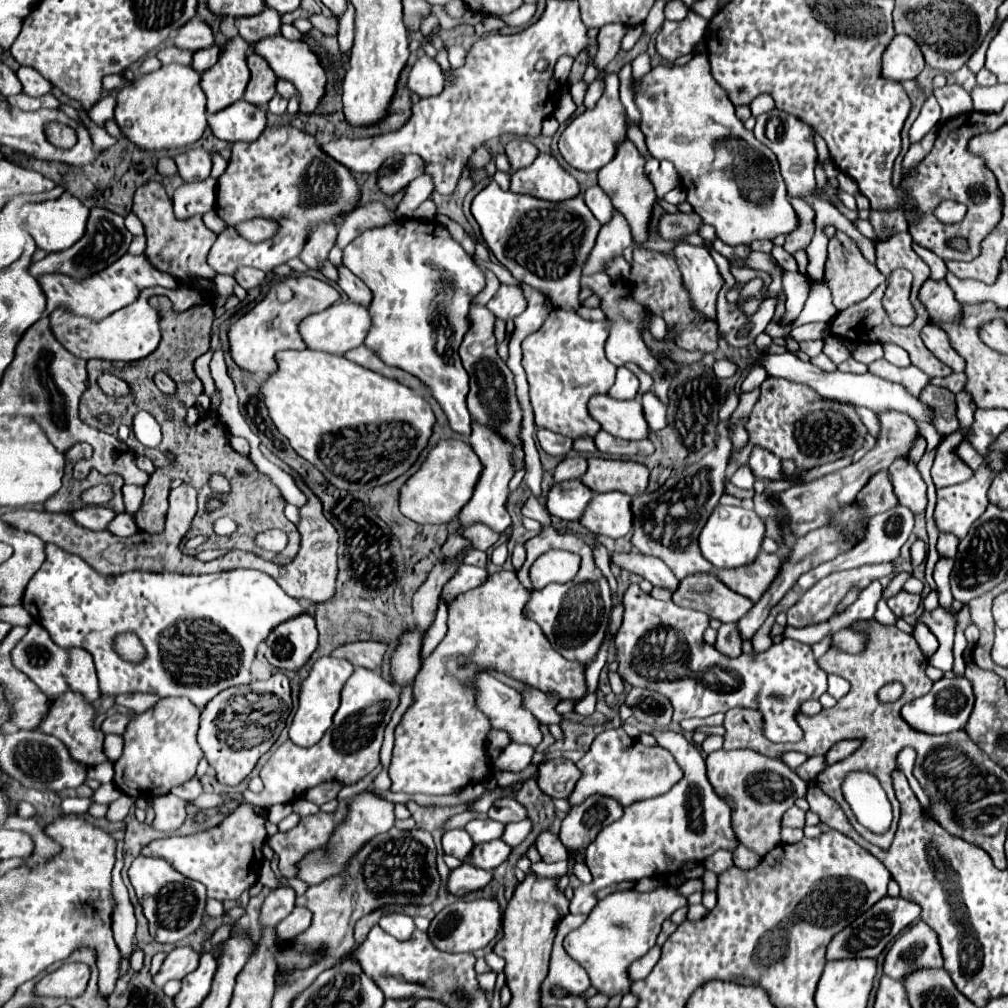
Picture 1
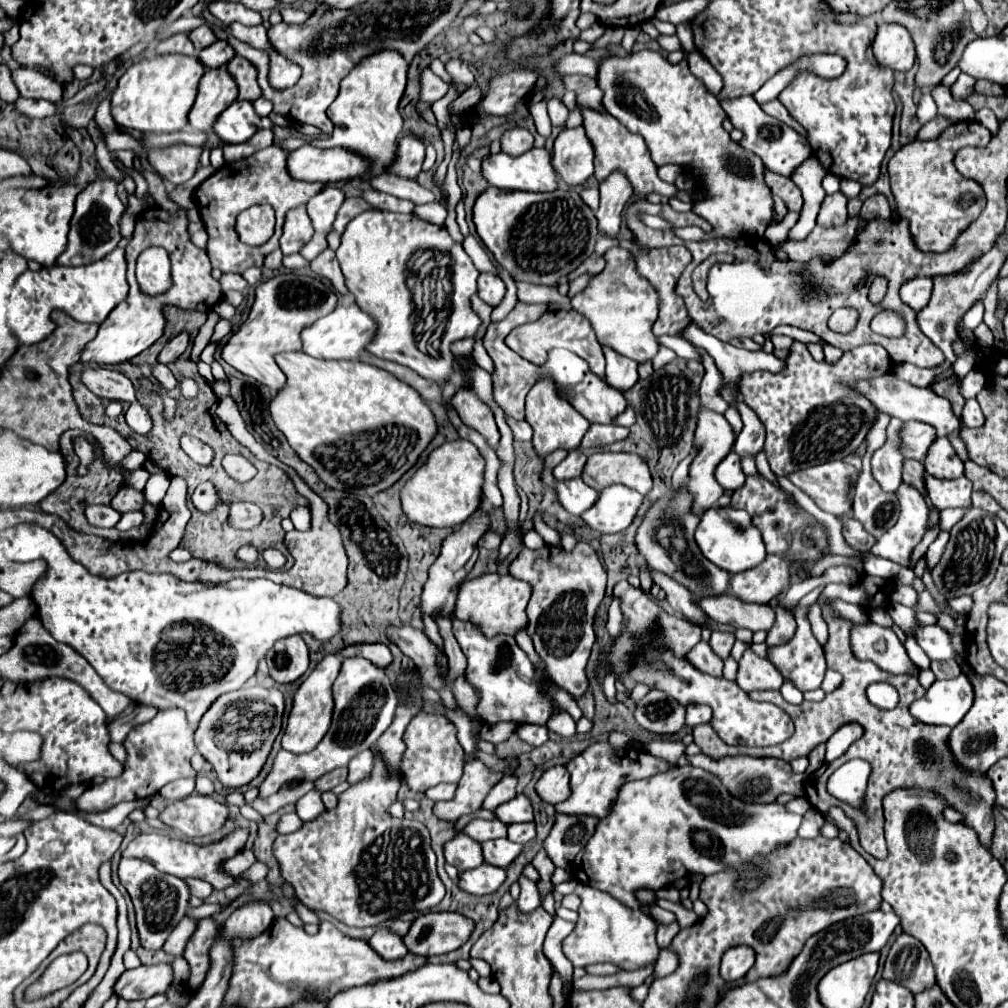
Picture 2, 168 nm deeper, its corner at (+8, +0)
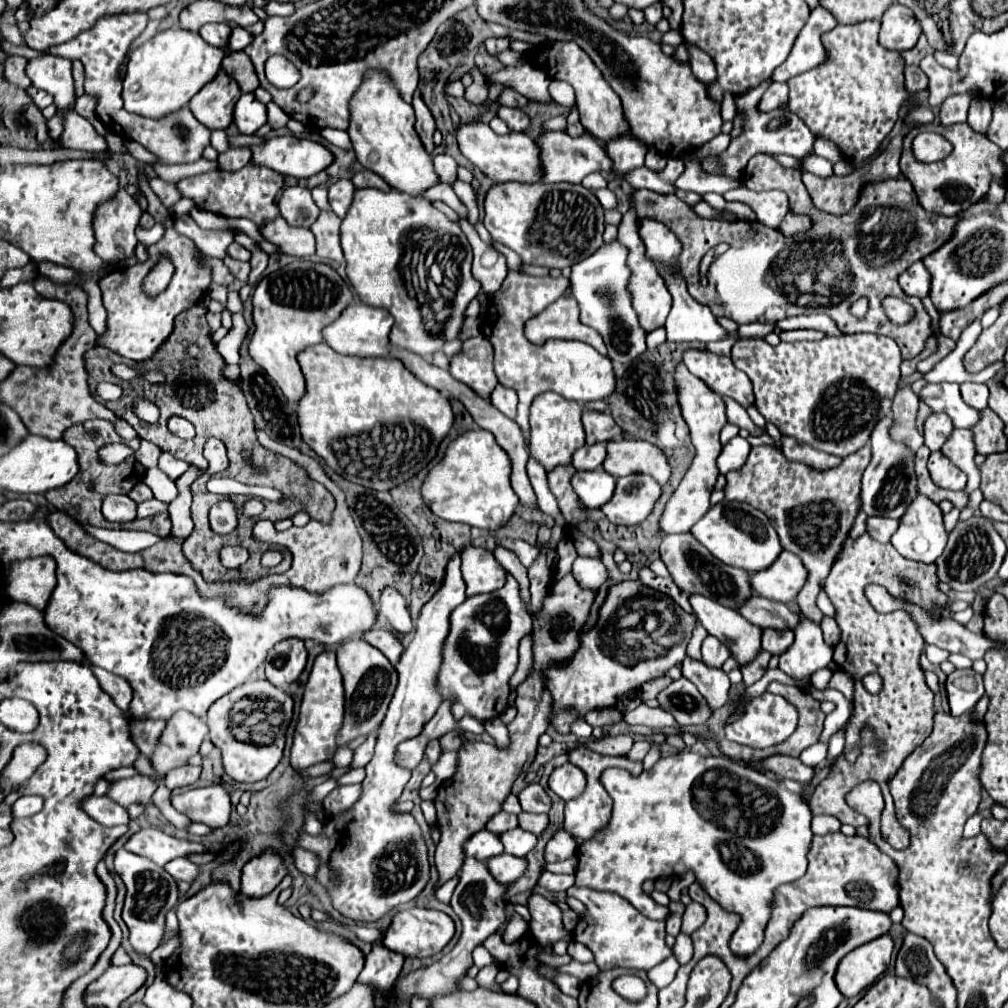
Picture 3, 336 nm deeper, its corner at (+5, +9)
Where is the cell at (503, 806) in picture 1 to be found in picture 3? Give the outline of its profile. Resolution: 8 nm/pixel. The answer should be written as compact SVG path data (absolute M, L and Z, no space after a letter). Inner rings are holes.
M538 782L528 784L522 792L520 792L520 804L524 808L524 812L532 812L532 814L546 814L552 806L552 800L546 792L546 788L542 788Z

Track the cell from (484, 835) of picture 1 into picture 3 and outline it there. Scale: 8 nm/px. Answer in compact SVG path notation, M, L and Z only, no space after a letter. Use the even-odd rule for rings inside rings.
M498 812L488 824L486 824L486 830L494 832L494 834L502 834L506 830L512 830L518 826L518 816L514 814L508 814L508 812Z

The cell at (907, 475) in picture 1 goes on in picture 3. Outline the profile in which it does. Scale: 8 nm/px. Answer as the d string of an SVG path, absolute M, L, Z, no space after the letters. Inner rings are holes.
M918 496L900 518L900 528L892 536L892 546L906 558L934 562L946 546L948 534L942 524L942 510L926 496Z

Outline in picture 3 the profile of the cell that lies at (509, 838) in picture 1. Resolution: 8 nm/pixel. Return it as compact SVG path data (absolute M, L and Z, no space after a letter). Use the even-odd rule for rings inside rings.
M522 812L518 816L518 820L520 820L520 828L522 830L528 830L528 832L532 832L536 836L540 836L546 830L546 826L548 826L548 816L546 814L528 814L528 812Z

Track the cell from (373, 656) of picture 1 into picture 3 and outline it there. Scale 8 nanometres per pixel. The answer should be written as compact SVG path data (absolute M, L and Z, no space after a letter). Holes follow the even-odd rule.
M386 628L370 630L368 634L364 634L364 640L368 640L378 650L382 650L382 654L386 654L386 658L390 658L392 664L396 664L404 652L400 638L392 630L386 630Z

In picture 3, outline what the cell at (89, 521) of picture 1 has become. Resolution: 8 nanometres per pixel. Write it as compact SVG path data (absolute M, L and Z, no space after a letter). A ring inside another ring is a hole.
M106 496L102 514L110 522L130 522L136 518L136 502L130 496Z

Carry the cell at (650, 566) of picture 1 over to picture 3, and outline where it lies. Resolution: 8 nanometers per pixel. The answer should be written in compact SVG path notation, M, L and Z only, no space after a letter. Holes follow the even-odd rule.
M700 594L690 596L690 604L696 610L700 624L708 630L708 634L716 636L730 650L730 656L738 662L740 668L758 656L762 632L758 626L750 624L738 612Z

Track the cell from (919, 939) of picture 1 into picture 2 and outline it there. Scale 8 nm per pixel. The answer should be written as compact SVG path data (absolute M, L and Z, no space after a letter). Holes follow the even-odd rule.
M901 933L891 945L883 977L911 991L923 991L925 987L931 987L935 983L935 971L923 943L907 933Z

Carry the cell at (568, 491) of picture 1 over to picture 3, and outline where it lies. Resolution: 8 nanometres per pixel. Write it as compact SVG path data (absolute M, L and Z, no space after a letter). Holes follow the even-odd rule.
M604 468L584 470L574 474L572 486L586 508L600 508L612 498L616 488L616 478L608 474Z

